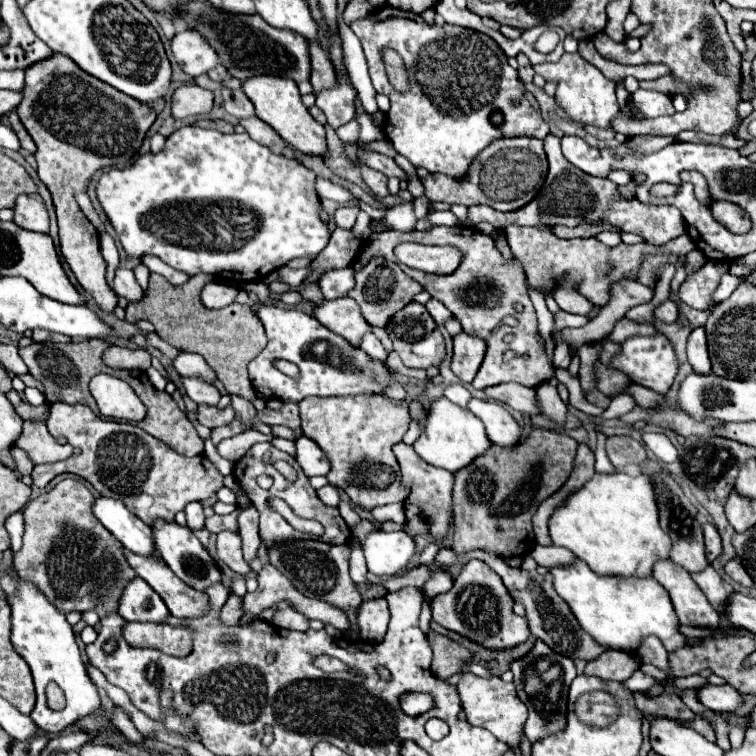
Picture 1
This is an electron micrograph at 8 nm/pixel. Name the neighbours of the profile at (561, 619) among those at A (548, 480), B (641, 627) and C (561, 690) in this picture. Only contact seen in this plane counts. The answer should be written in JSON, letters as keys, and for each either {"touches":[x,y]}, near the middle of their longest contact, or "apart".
{"A":{"touches":[474,549]},"B":{"touches":[575,615]},"C":{"touches":[553,650]}}

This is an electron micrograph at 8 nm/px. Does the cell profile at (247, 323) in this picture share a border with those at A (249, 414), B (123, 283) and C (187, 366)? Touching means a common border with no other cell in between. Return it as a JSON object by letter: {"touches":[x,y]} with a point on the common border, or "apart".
{"A":{"touches":[246,399]},"B":{"touches":[139,300]},"C":{"touches":[199,355]}}

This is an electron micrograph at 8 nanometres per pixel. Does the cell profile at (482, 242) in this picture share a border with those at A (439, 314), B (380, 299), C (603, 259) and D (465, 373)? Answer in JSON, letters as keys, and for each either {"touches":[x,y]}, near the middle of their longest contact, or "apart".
{"A":{"touches":[443,305]},"B":{"touches":[397,265]},"C":{"touches":[522,266]},"D":{"touches":[484,353]}}

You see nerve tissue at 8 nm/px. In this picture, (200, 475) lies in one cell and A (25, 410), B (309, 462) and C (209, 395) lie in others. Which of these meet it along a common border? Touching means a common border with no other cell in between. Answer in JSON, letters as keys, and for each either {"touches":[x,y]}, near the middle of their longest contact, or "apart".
{"A":{"touches":[48,413]},"B":"apart","C":"apart"}

